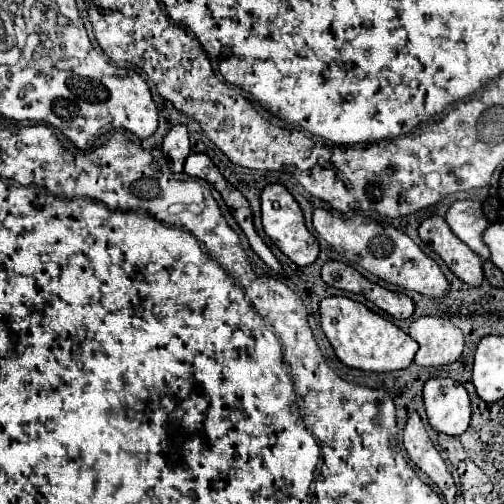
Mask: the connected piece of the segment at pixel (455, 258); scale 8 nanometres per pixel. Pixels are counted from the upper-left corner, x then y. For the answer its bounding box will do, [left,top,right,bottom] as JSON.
[418,215,484,287]

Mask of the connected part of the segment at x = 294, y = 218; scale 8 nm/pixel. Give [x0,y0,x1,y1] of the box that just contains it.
[262,183,320,267]

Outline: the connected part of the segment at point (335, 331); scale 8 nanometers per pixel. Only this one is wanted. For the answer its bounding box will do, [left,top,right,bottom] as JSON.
[320,297,418,373]

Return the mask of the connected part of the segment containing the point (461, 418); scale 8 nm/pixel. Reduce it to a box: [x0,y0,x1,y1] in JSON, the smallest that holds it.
[424,379,470,437]

